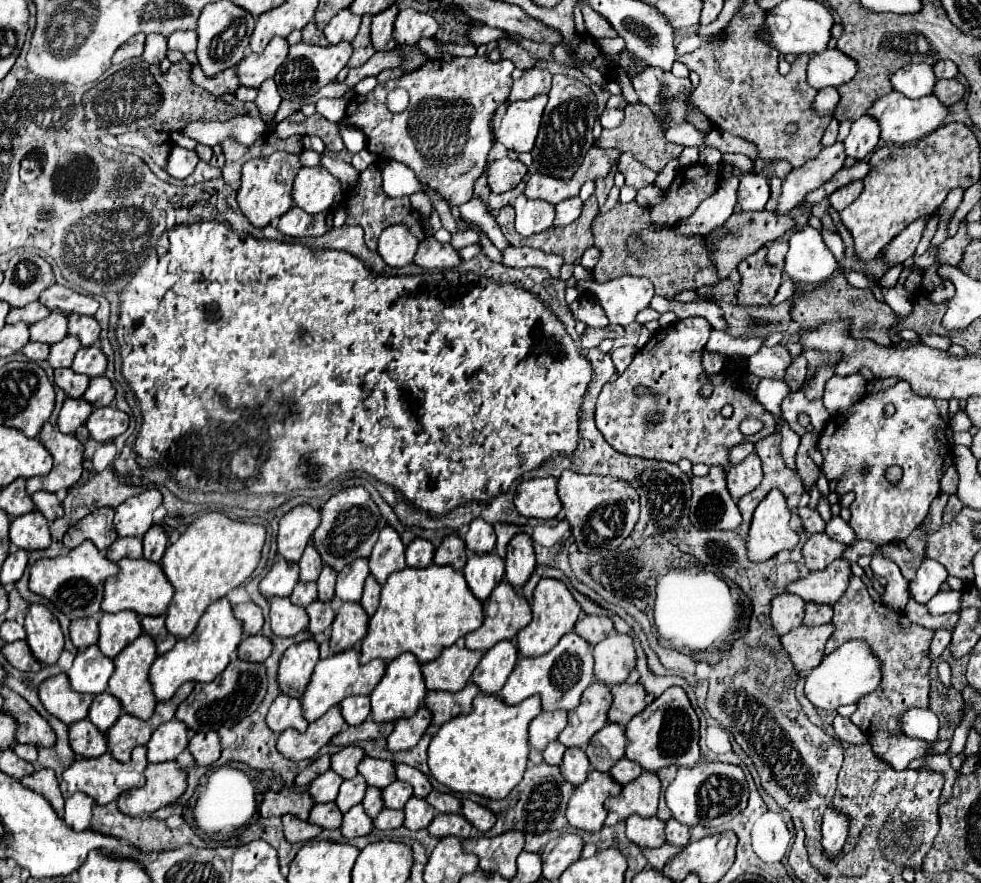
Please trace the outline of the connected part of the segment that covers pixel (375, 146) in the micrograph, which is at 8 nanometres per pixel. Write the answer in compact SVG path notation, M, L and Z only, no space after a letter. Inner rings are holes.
M487 55L483 57L457 57L457 61L445 63L445 61L427 61L417 71L403 75L401 79L387 81L385 85L377 85L367 95L353 95L347 105L345 119L339 121L339 125L355 127L365 133L367 137L367 149L383 159L393 159L403 165L407 165L421 183L435 189L449 205L463 205L473 197L473 185L479 179L479 175L485 171L489 149L493 147L493 135L491 135L491 119L499 105L505 103L509 89L511 89L511 71L515 67L511 61L499 61L491 63L487 61ZM403 87L409 91L409 107L403 113L391 113L385 105L387 93Z

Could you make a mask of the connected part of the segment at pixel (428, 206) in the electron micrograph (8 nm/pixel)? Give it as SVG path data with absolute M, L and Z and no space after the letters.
M425 193L411 195L411 203L413 203L413 209L419 211L421 215L425 215L425 217L429 217L431 211L433 211L433 203L431 203L431 199Z

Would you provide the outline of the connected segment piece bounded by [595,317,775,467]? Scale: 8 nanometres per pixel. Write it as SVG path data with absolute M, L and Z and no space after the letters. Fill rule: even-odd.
M701 317L679 319L669 327L661 327L651 339L645 343L641 351L633 357L629 365L629 381L633 381L633 397L625 397L625 373L609 381L597 399L595 421L597 429L605 437L605 441L619 453L679 463L681 459L689 459L691 463L705 465L729 465L729 451L745 441L757 443L769 437L775 431L775 421L763 405L759 405L745 389L741 375L745 367L729 359L727 369L715 375L707 375L701 359L705 345L709 341L711 325ZM711 381L713 395L709 399L699 397L699 389ZM635 387L647 387L645 395L637 395ZM723 405L733 405L735 413L731 419L721 417ZM743 419L761 419L765 423L763 431L757 435L743 435L739 431L739 423Z

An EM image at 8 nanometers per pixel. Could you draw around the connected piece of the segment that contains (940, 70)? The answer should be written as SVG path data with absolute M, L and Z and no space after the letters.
M939 61L935 67L935 77L937 79L955 79L957 77L957 65L953 65L953 61Z

